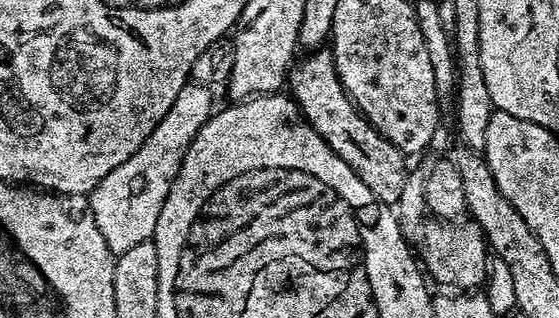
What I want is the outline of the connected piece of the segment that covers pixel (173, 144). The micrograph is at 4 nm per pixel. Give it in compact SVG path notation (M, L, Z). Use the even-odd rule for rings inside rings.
M187 82L180 94L176 94L172 110L164 114L150 137L142 143L140 150L136 150L136 154L132 154L128 162L116 166L116 170L112 170L112 174L105 176L93 192L89 193L94 221L100 234L104 234L104 242L108 242L111 252L117 254L132 250L132 246L140 246L140 242L153 237L160 210L168 198L170 187L178 177L184 154L215 111L212 93L214 92L209 87Z

